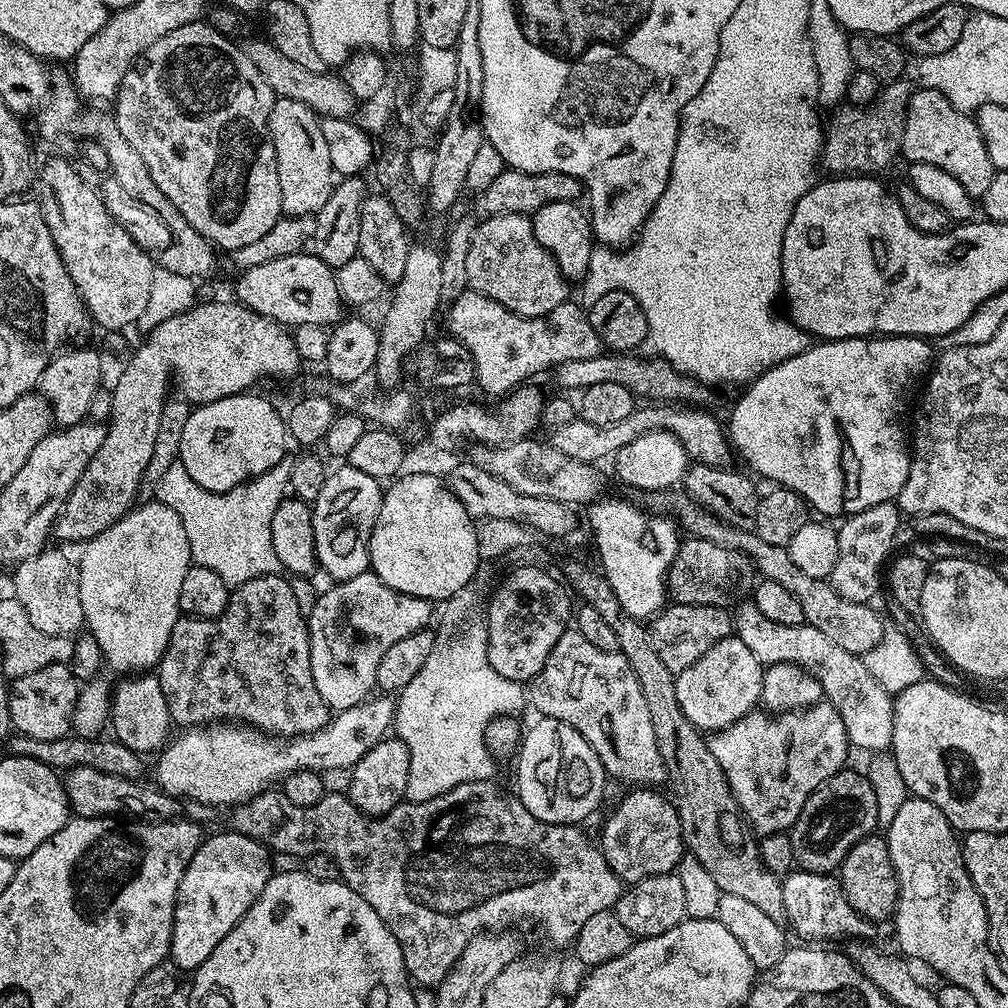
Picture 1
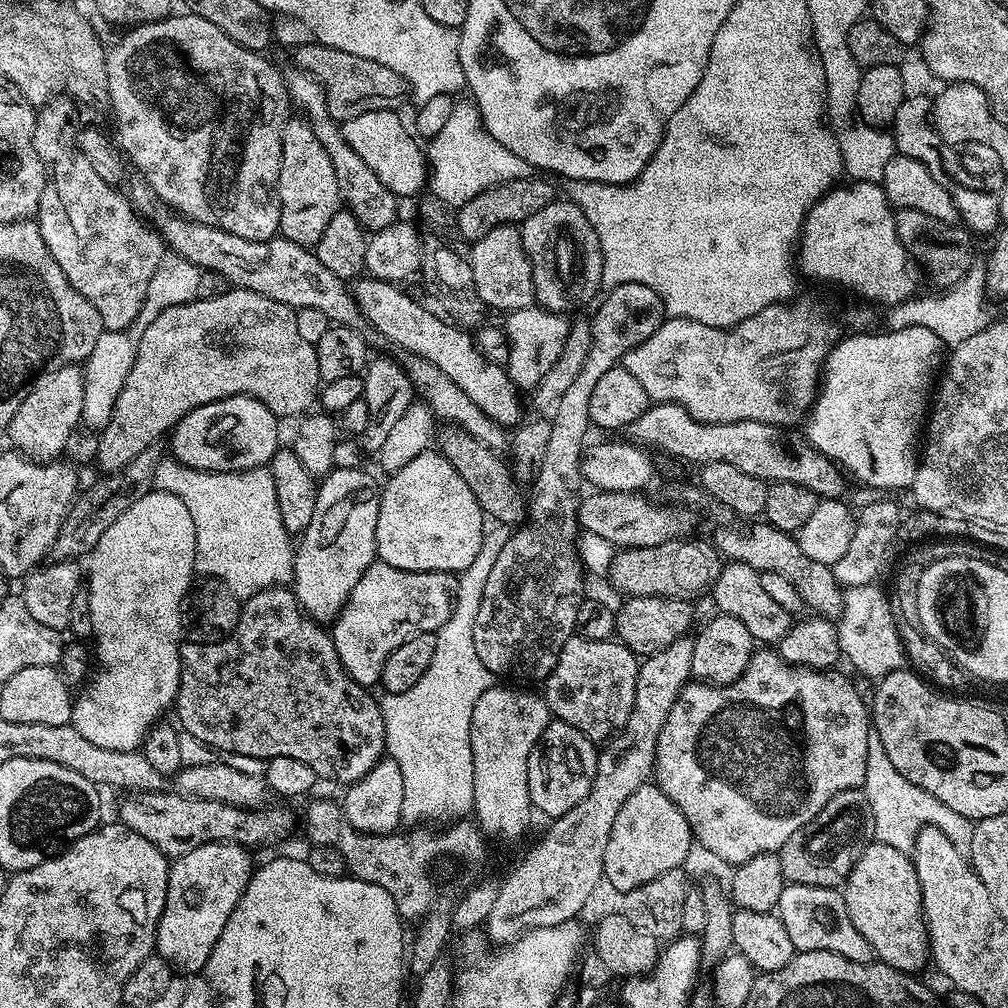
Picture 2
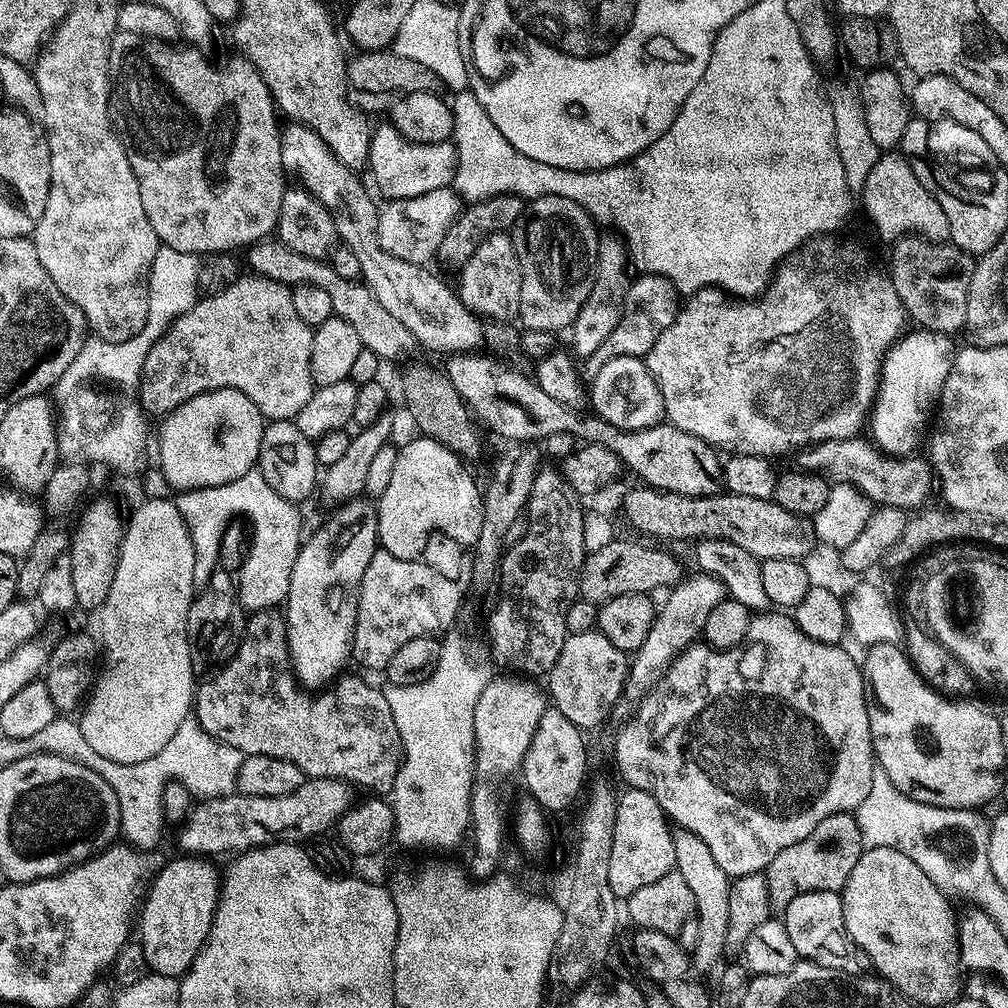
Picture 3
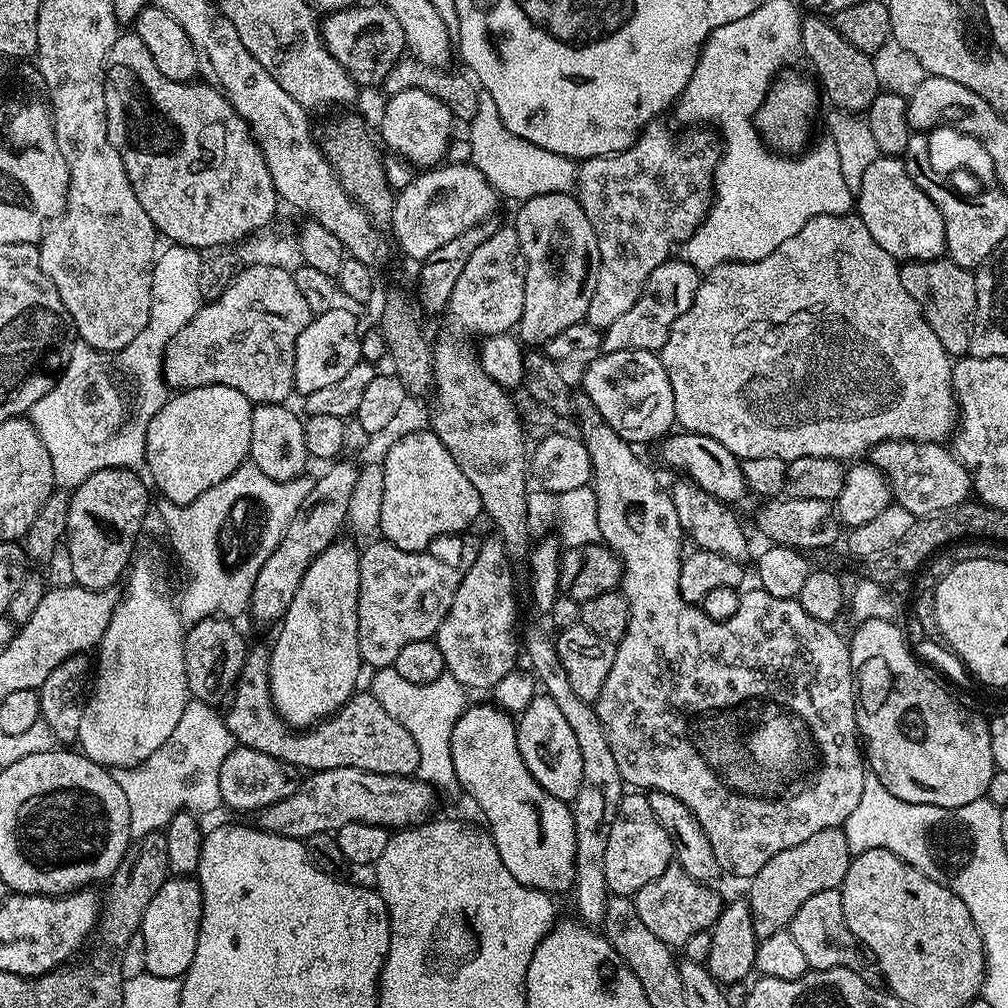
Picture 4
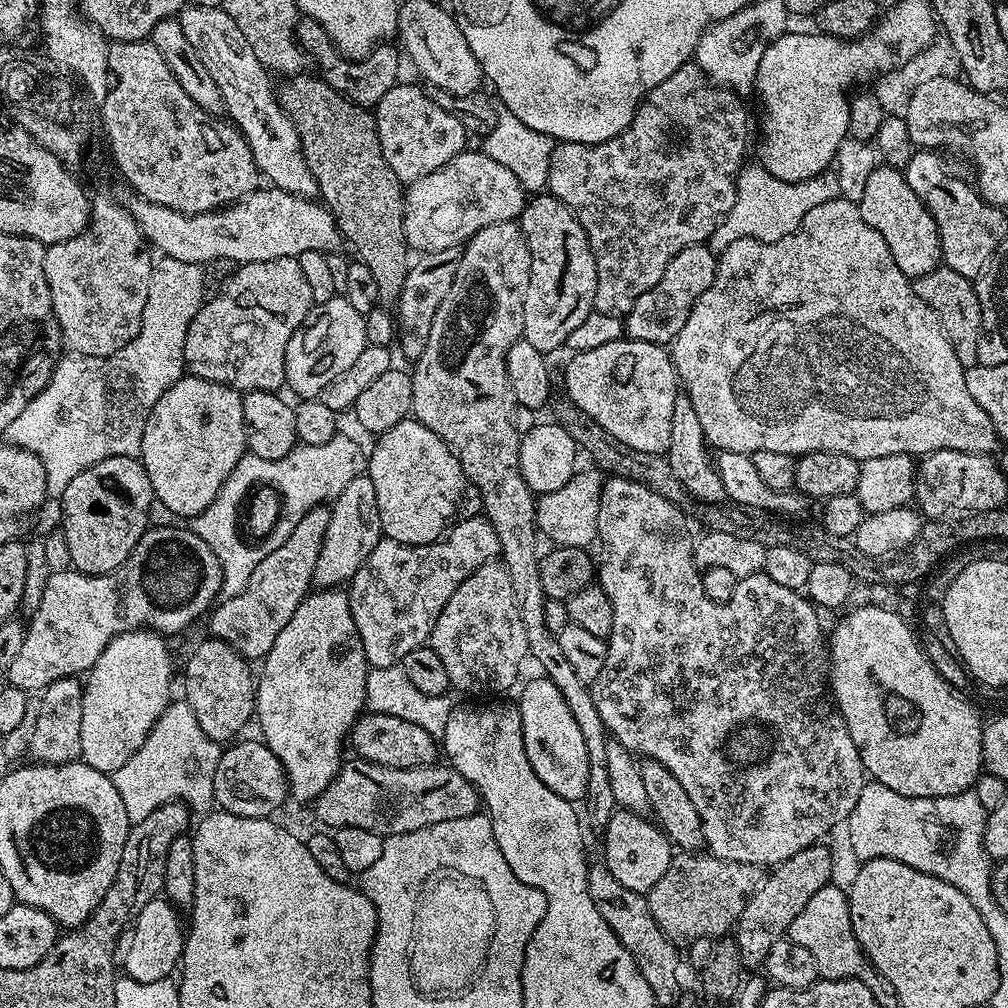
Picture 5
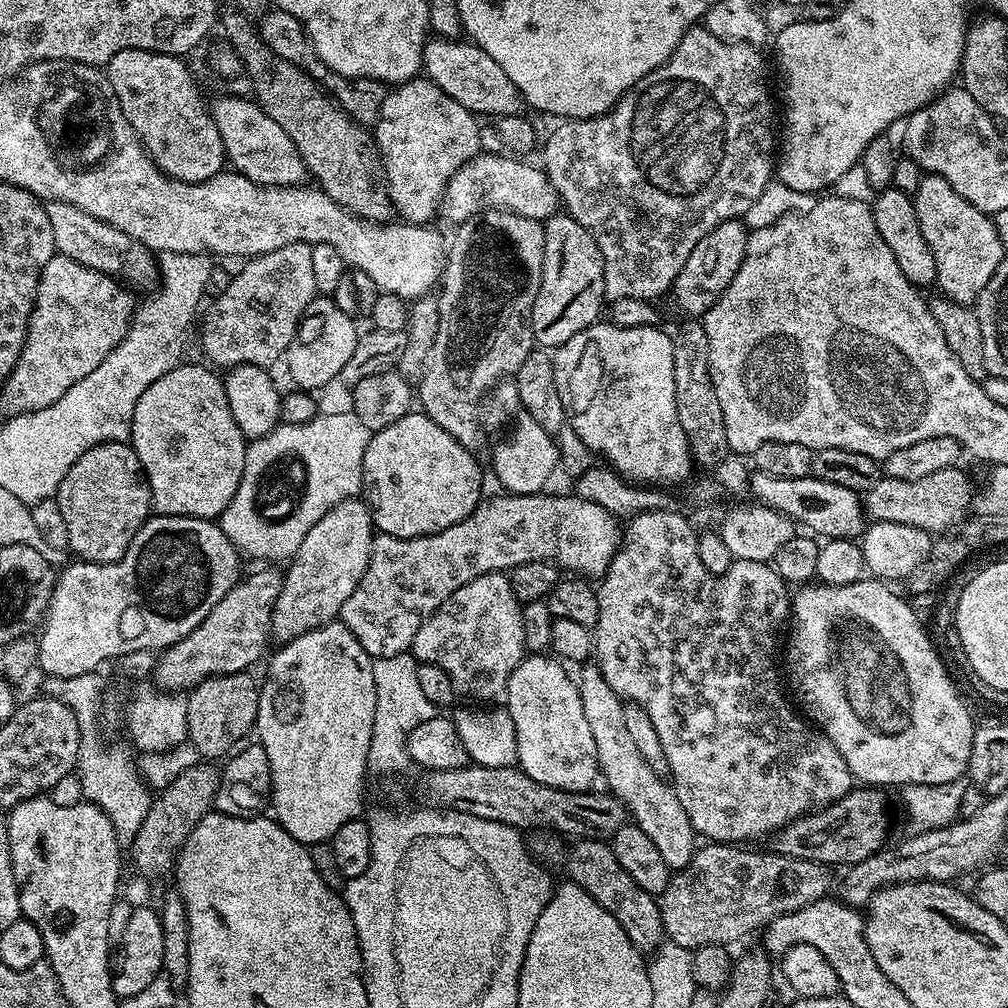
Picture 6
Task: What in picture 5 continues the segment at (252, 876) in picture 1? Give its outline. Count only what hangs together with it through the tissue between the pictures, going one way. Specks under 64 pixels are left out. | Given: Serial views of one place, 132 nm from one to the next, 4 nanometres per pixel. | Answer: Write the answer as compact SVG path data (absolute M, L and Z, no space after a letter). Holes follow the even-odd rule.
M164 898L151 900L142 906L142 914L138 914L136 923L130 929L132 941L128 949L122 952L122 972L125 977L138 983L152 983L169 978L177 971L186 939L186 924L180 921L180 916L175 906Z

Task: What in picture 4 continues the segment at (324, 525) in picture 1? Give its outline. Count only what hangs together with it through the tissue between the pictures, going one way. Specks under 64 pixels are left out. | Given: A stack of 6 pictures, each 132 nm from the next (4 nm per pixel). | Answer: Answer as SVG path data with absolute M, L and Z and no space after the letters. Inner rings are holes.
M337 539L336 543L331 544L326 550L322 550L322 554L314 560L314 562L306 570L306 574L302 578L302 582L298 586L298 594L294 594L294 598L290 602L290 606L286 610L284 619L279 621L278 629L280 633L276 636L276 645L273 643L270 648L268 657L268 673L270 674L270 694L272 701L276 707L276 715L293 730L308 730L333 716L347 700L352 699L357 691L356 683L360 680L360 668L362 669L362 661L360 659L360 651L358 650L358 634L360 627L358 626L358 590L360 589L360 553L359 547L355 548L351 544L351 539Z

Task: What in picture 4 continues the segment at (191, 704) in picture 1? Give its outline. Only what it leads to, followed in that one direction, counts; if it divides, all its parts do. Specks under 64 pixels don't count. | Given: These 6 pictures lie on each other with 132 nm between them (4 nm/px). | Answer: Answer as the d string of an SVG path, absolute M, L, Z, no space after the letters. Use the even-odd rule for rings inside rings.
M253 643L249 647L240 677L236 679L236 686L227 701L228 713L224 712L222 716L239 747L262 750L262 754L270 754L270 758L278 758L309 773L335 768L357 768L387 776L416 776L416 767L420 761L418 742L410 738L410 730L406 730L406 726L394 722L394 718L390 718L390 714L382 710L382 702L378 702L371 691L364 690L364 693L361 691L353 695L333 716L320 721L303 734L289 728L276 715L276 707L270 694L269 655L267 643Z

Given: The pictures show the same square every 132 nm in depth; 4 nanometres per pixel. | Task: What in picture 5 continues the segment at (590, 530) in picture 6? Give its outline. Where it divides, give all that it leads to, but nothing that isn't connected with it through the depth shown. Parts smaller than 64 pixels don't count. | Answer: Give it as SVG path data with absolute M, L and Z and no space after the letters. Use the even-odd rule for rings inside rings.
M483 515L471 516L455 524L448 529L446 538L435 544L399 544L387 538L380 539L378 546L370 550L370 558L362 562L346 588L350 614L354 614L354 626L358 626L369 665L372 668L394 668L404 661L410 650L425 647L434 630L434 622L438 622L438 614L442 614L446 602L450 602L450 594L454 594L474 570L497 559L499 554L498 534L494 534L494 526Z

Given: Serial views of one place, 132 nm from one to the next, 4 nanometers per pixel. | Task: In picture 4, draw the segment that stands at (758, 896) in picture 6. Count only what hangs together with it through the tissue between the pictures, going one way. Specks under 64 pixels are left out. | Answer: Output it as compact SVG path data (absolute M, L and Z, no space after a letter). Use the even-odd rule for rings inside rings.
M673 862L666 871L658 874L658 878L654 878L654 882L636 892L634 903L638 918L642 918L654 938L662 938L662 942L673 949L683 949L694 934L709 931L724 909L725 901L719 900L708 888L711 887L707 883L690 878L679 864Z

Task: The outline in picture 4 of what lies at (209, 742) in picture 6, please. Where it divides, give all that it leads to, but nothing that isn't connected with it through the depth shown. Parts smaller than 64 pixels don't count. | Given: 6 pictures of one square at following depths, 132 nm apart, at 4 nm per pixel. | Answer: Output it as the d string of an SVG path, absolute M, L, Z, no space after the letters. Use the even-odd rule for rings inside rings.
M211 616L185 631L184 661L188 690L204 704L216 706L220 699L223 701L231 693L248 657L249 641L244 641L243 634L232 624L235 623L231 619Z

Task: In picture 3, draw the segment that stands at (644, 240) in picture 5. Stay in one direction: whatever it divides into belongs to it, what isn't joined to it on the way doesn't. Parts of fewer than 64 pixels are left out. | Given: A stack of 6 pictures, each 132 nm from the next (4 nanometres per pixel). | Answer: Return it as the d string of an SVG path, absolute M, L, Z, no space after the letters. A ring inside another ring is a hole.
M607 234L601 235L598 242L598 266L594 274L594 286L590 286L590 294L586 294L586 302L582 302L582 310L578 310L570 329L572 335L570 352L573 357L583 358L594 354L594 350L602 346L610 330L618 326L618 318L630 283L627 271L629 272L629 269L623 245L617 239L611 240Z

